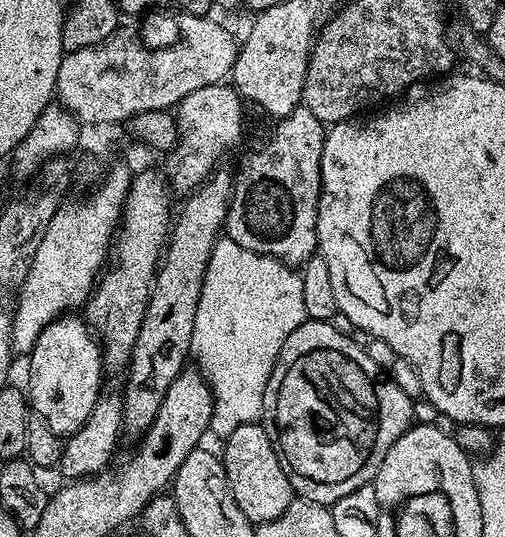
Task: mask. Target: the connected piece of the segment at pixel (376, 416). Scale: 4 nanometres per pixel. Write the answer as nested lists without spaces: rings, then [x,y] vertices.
[[[306,321],[299,324],[295,333],[291,333],[291,337],[283,341],[283,349],[277,354],[277,360],[273,366],[273,372],[269,374],[263,397],[263,426],[270,441],[273,442],[277,456],[281,459],[283,473],[287,473],[287,481],[300,498],[322,505],[332,505],[335,501],[339,501],[339,497],[347,497],[347,493],[355,493],[355,489],[359,489],[364,483],[373,483],[377,478],[378,469],[383,465],[383,457],[387,457],[391,445],[395,445],[395,441],[399,441],[401,434],[409,430],[414,422],[414,400],[409,399],[408,393],[399,384],[392,383],[377,368],[376,361],[355,340],[348,339],[339,328],[333,326],[332,322]]]

